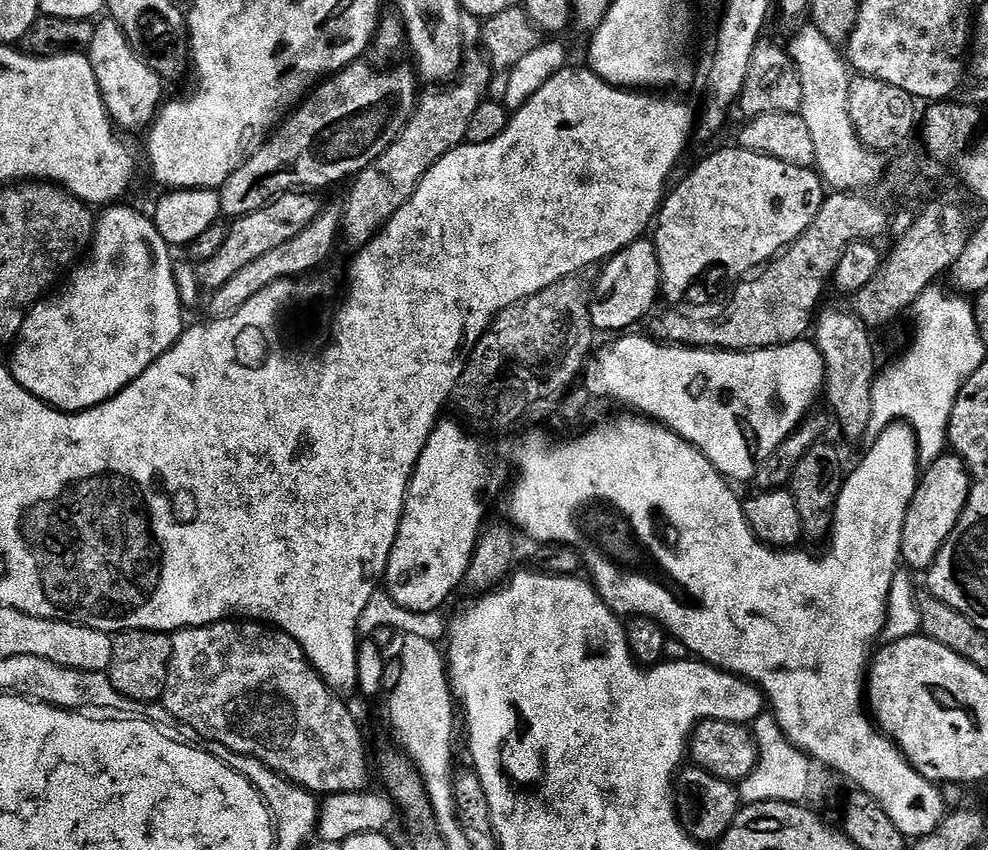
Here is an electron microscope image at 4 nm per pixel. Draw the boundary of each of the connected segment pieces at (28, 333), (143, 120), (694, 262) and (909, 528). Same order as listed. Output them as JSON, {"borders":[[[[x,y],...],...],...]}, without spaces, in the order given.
{"borders":[[[[112,206],[99,213],[88,261],[67,277],[68,285],[61,292],[53,291],[36,301],[10,352],[12,377],[27,392],[61,412],[87,412],[111,400],[176,345],[186,327],[186,309],[178,298],[178,286],[174,286],[170,245],[158,234],[155,219],[147,220],[132,208],[120,207],[124,206]]],[[[111,18],[101,19],[96,24],[94,42],[90,42],[90,50],[86,55],[94,70],[98,90],[102,94],[108,117],[112,119],[113,125],[121,133],[143,133],[156,119],[165,103],[165,81],[161,80],[160,75],[136,53],[120,23]]],[[[739,146],[710,153],[673,192],[671,189],[665,195],[654,221],[663,295],[669,296],[676,306],[683,305],[683,300],[689,300],[692,306],[704,306],[711,296],[727,293],[742,278],[763,269],[787,250],[814,222],[825,195],[826,185],[812,168],[778,162],[778,158],[754,154]]],[[[955,454],[939,456],[923,469],[916,485],[916,493],[908,507],[906,522],[902,526],[900,555],[909,569],[931,568],[944,543],[950,538],[956,523],[968,505],[968,495],[972,489],[972,478],[964,459]]]]}

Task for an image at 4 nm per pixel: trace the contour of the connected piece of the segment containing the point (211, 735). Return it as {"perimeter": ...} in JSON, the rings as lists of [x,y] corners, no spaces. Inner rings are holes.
{"perimeter":[[[229,618],[227,620],[219,621],[215,624],[207,624],[201,628],[182,628],[179,632],[172,636],[172,657],[170,658],[170,670],[168,671],[168,677],[166,678],[166,690],[162,697],[162,707],[175,718],[180,724],[184,724],[189,727],[190,730],[194,730],[200,735],[201,741],[211,742],[214,744],[221,744],[226,746],[230,750],[234,750],[238,754],[246,754],[247,756],[253,756],[258,758],[258,762],[262,762],[270,770],[274,770],[279,776],[285,776],[291,784],[296,784],[300,788],[307,789],[308,792],[313,794],[331,794],[334,792],[363,792],[369,787],[368,784],[368,756],[364,753],[364,736],[360,733],[362,730],[361,725],[351,717],[350,710],[347,703],[341,697],[334,695],[331,688],[322,677],[316,673],[311,662],[308,660],[308,656],[302,650],[302,646],[294,638],[290,638],[285,632],[280,631],[279,628],[273,628],[263,622],[241,622],[236,618]]]}

